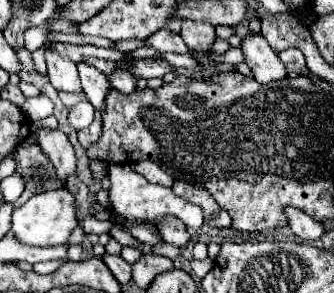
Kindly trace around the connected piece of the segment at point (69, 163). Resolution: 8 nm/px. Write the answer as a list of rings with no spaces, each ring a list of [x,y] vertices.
[[[42,127],[36,131],[36,141],[48,155],[48,159],[54,163],[58,177],[66,181],[76,171],[76,157],[68,137],[60,129]]]

